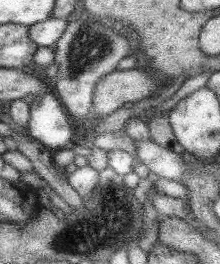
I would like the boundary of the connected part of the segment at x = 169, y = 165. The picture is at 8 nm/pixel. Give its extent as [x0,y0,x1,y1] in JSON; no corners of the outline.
[134,140,188,184]

